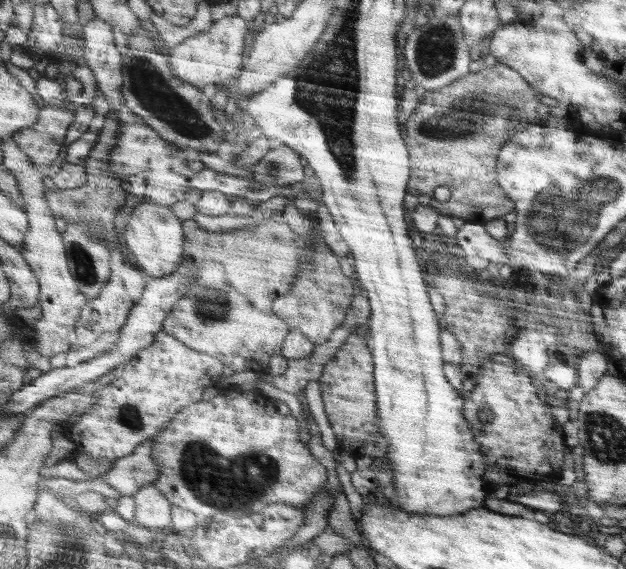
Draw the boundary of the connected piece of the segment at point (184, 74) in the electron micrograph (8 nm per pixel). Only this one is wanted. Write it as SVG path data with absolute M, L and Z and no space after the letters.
M238 15L218 19L202 33L198 33L182 43L167 48L168 64L172 72L184 80L202 89L206 84L224 84L236 76L243 68L246 28L248 21Z

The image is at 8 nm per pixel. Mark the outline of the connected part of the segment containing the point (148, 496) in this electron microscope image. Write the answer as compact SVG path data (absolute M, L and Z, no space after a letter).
M147 486L136 494L136 523L151 529L168 531L172 524L172 504L168 496L156 488Z

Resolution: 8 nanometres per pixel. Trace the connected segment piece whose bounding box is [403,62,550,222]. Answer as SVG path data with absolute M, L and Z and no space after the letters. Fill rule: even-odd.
M498 62L488 68L480 66L480 71L469 73L444 88L426 91L421 98L422 104L416 105L416 110L404 124L404 140L408 149L412 148L412 184L408 184L408 192L420 196L432 194L436 186L448 186L452 196L446 204L452 204L448 206L450 210L442 210L444 204L436 200L432 200L432 206L444 215L468 218L467 222L488 222L496 216L516 212L516 205L504 196L504 188L496 180L496 164L504 142L526 126L546 124L550 118L550 104L542 104L536 98L538 93L538 89L528 84L516 69Z

